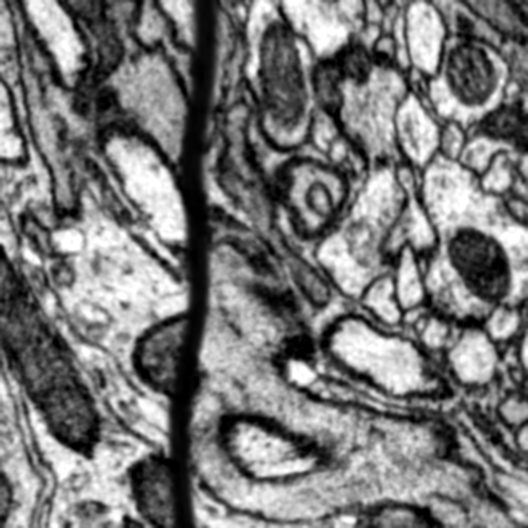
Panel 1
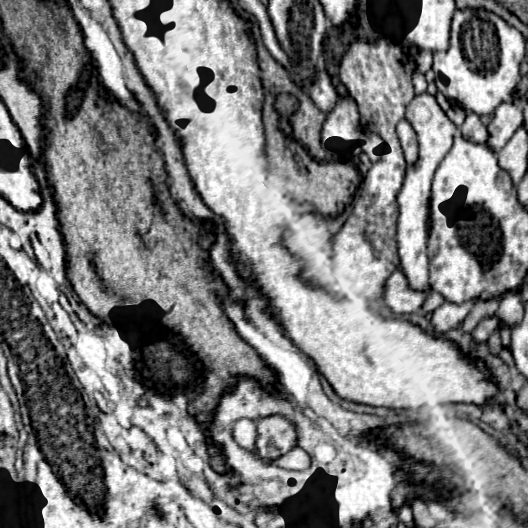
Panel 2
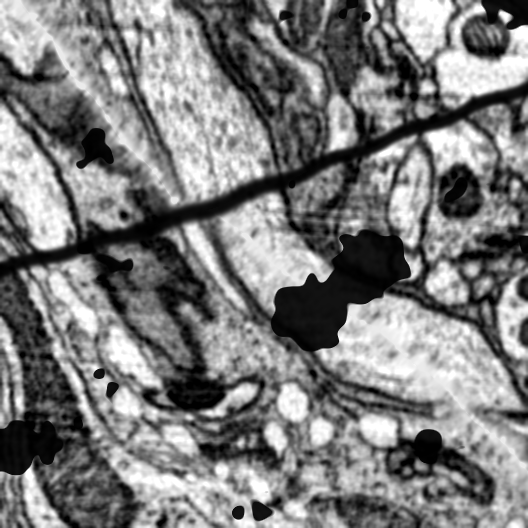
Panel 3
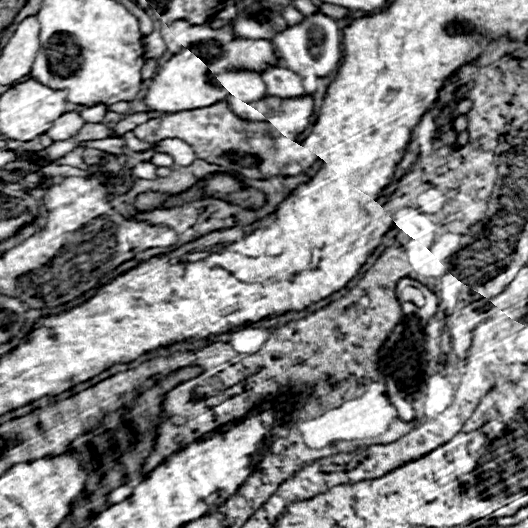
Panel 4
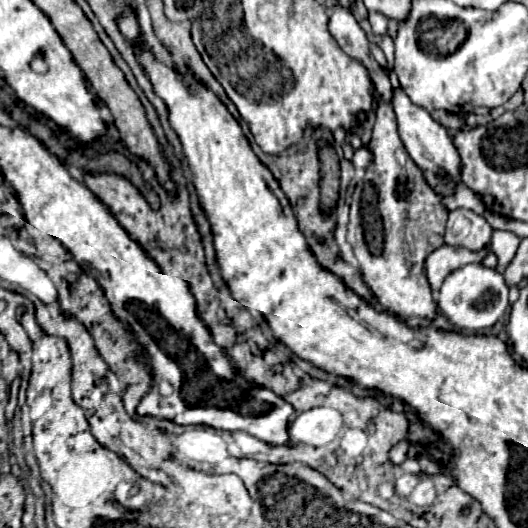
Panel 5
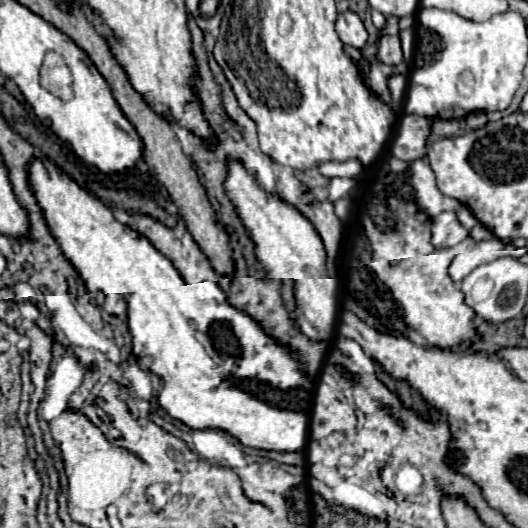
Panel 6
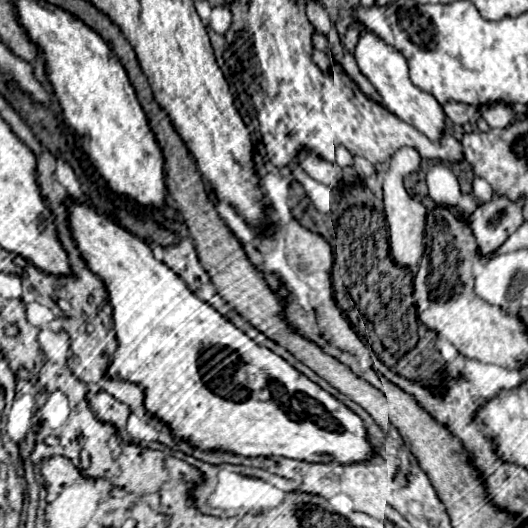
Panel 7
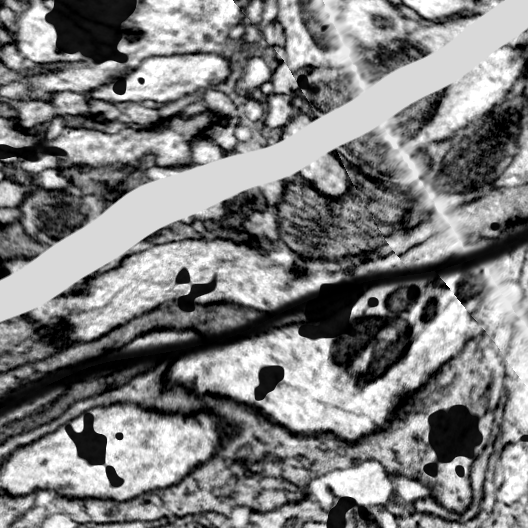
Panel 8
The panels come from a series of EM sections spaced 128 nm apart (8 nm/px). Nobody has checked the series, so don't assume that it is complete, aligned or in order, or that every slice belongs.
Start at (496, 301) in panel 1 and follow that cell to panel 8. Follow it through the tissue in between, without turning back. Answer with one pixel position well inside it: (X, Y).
(166, 78)

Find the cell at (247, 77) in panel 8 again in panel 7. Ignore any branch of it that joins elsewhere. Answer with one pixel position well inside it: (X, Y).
(271, 35)

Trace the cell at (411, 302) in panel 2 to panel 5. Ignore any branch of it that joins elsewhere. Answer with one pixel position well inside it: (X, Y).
(443, 261)

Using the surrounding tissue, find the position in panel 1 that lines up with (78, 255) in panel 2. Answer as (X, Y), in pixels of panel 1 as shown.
(80, 243)

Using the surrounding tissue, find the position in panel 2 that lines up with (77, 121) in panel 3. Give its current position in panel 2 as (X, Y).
(60, 106)

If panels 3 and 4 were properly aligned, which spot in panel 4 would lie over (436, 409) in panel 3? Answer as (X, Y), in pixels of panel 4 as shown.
(423, 97)

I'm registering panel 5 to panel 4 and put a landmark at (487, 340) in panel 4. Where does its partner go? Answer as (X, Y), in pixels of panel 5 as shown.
(227, 487)

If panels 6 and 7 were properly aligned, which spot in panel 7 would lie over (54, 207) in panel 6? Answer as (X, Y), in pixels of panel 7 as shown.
(57, 211)

